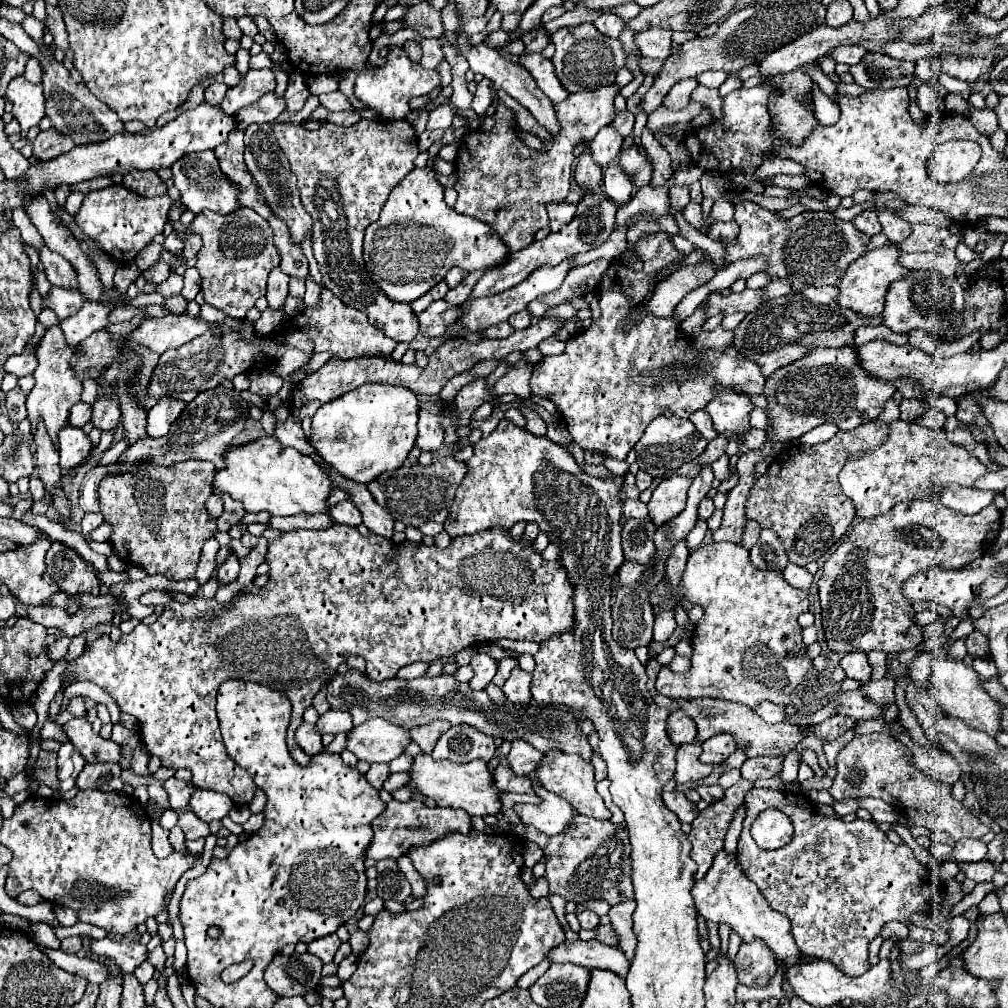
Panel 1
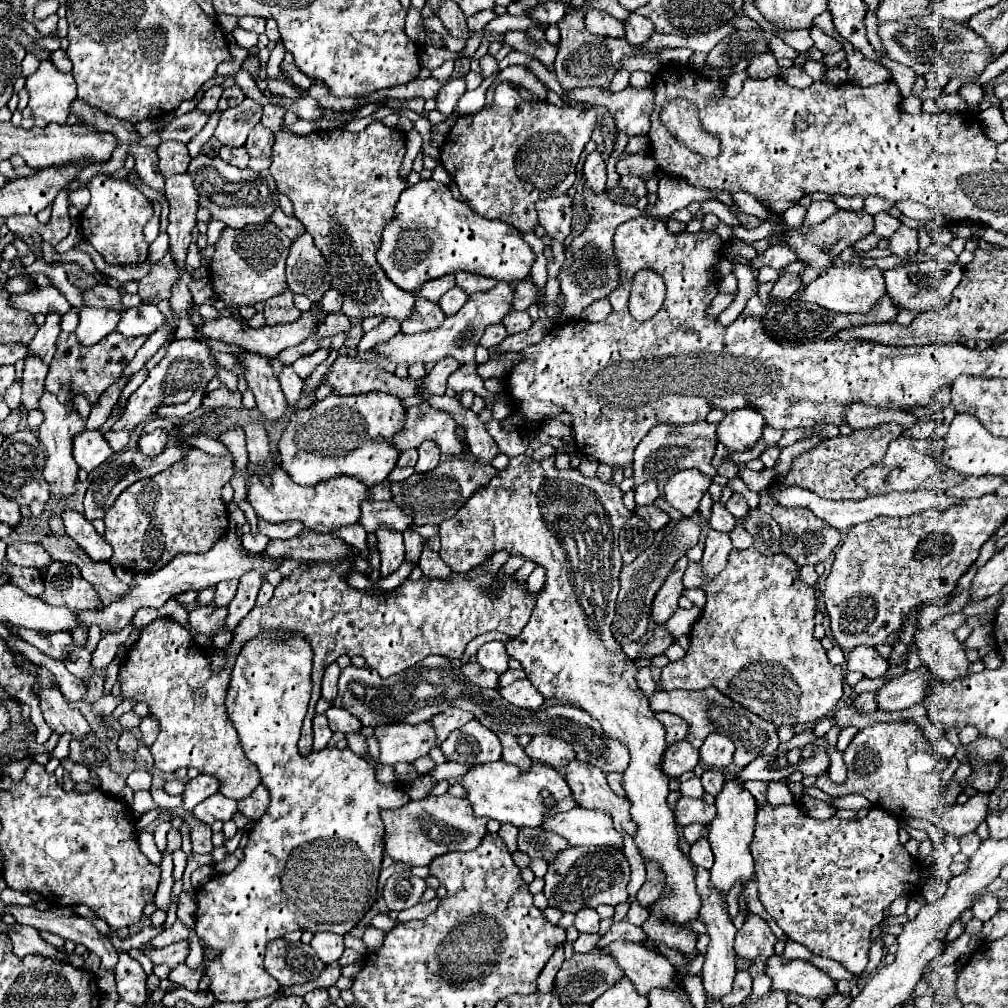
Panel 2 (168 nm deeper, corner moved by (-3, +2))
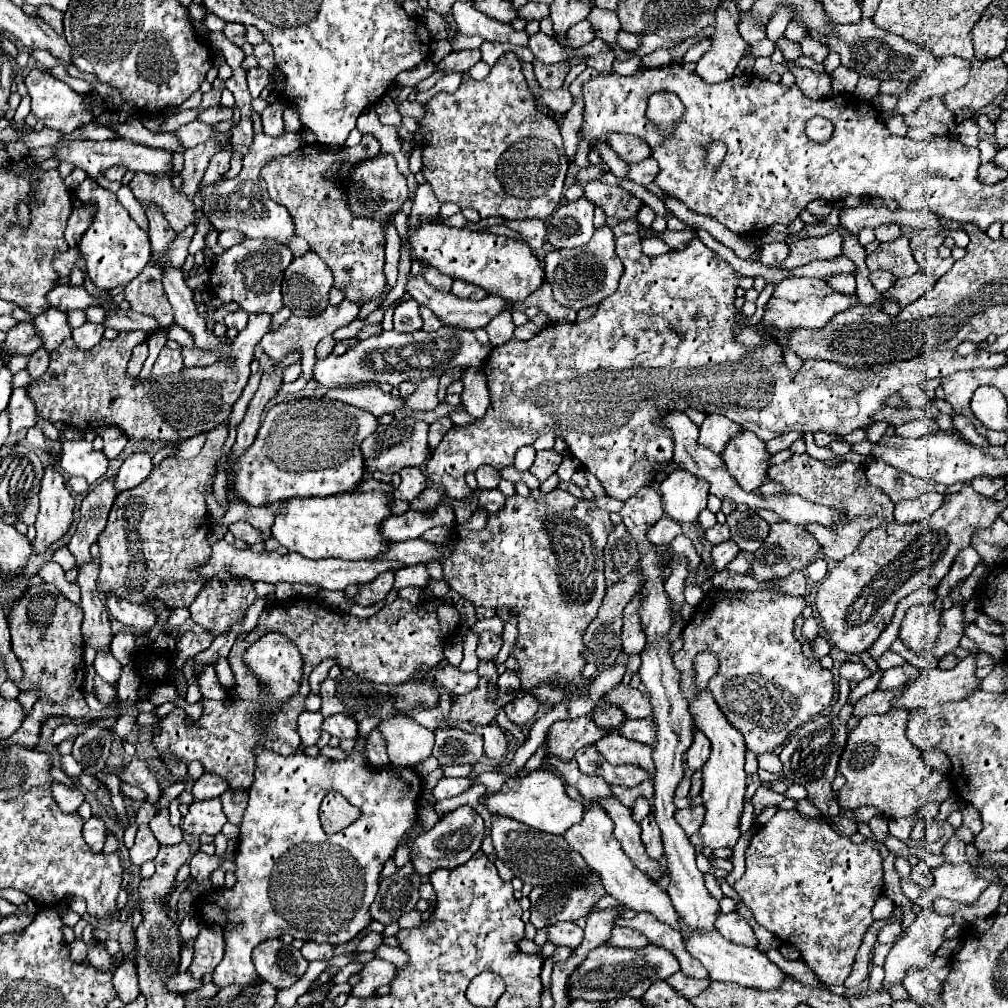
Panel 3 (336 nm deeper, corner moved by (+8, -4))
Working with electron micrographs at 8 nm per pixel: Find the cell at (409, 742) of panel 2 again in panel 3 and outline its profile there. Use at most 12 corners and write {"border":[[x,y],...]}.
{"border":[[407,716],[377,726],[389,760],[417,766],[431,756],[435,734]]}

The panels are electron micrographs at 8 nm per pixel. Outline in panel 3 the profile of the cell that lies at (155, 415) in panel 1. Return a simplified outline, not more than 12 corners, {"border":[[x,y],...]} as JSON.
{"border":[[131,454],[117,472],[115,490],[139,486],[151,472],[151,454]]}

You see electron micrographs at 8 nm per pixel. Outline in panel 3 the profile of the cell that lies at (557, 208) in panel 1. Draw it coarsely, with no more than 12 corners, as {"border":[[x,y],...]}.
{"border":[[525,218],[505,222],[533,252],[545,244],[545,220]]}

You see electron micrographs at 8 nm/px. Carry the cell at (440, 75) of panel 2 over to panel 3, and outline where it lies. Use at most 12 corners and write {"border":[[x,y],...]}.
{"border":[[416,101],[398,104],[401,116],[410,116],[420,122],[424,108]]}

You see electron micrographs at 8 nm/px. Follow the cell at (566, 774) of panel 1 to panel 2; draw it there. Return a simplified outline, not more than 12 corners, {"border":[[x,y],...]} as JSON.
{"border":[[572,760],[564,780],[578,806],[604,810],[618,832],[634,834],[630,804],[606,774]]}

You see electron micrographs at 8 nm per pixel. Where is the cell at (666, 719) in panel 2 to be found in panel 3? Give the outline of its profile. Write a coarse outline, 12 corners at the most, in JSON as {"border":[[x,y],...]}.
{"border":[[651,718],[625,720],[619,734],[641,744],[655,742]]}

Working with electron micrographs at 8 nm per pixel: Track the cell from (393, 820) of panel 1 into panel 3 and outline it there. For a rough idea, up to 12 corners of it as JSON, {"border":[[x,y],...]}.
{"border":[[459,806],[411,842],[419,874],[457,868],[489,830]]}

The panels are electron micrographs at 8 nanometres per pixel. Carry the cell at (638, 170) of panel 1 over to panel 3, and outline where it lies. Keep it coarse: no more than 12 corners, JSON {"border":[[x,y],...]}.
{"border":[[585,184],[585,198],[619,222],[635,218],[643,202],[619,186]]}

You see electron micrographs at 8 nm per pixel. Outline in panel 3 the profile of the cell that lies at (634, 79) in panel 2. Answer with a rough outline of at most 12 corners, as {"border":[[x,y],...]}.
{"border":[[641,57],[613,62],[615,73],[630,76],[641,66]]}

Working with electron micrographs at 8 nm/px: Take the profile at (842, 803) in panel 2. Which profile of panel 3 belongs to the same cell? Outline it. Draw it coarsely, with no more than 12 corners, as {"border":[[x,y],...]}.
{"border":[[819,714],[779,758],[787,778],[831,818],[841,812],[831,782],[847,722]]}

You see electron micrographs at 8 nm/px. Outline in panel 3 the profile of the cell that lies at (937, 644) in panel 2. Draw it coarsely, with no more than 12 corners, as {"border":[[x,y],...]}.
{"border":[[911,606],[899,638],[921,656],[935,646],[941,610]]}

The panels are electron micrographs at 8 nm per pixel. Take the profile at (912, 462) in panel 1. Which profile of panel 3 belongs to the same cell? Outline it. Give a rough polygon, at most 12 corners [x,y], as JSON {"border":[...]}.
{"border":[[881,460],[867,466],[869,484],[893,502],[915,498],[921,478],[899,472]]}

